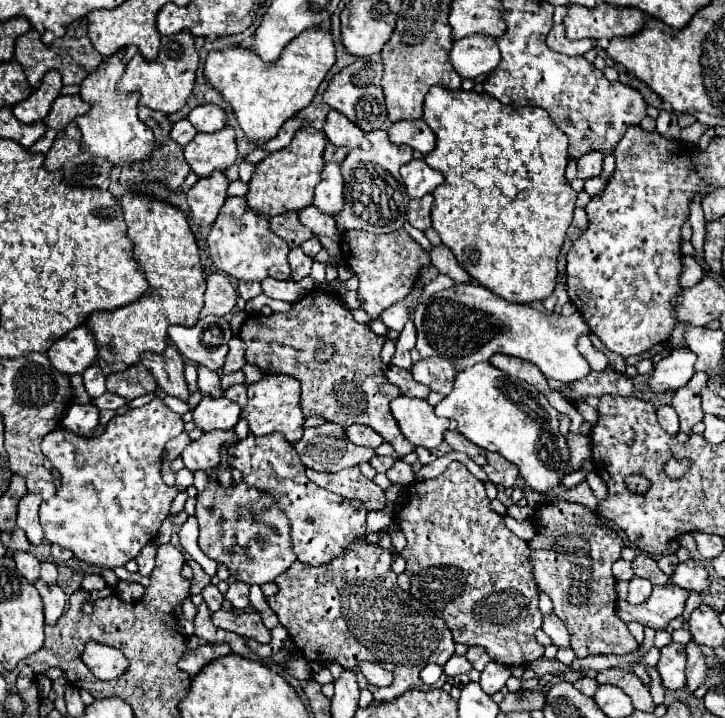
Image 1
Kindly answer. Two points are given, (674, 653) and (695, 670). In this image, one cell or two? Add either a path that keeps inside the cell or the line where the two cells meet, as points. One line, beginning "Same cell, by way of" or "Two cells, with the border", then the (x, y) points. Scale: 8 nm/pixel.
Two cells, with the border (685, 688), (685, 667), (687, 662), (686, 647)

